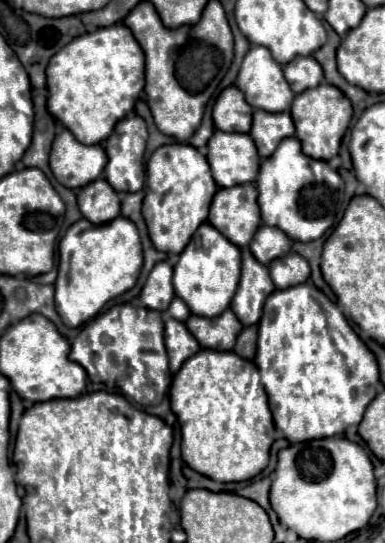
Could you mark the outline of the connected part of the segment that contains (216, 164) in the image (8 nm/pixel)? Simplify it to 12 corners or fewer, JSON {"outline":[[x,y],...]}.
{"outline":[[215,131],[207,159],[219,187],[255,181],[247,133]]}

